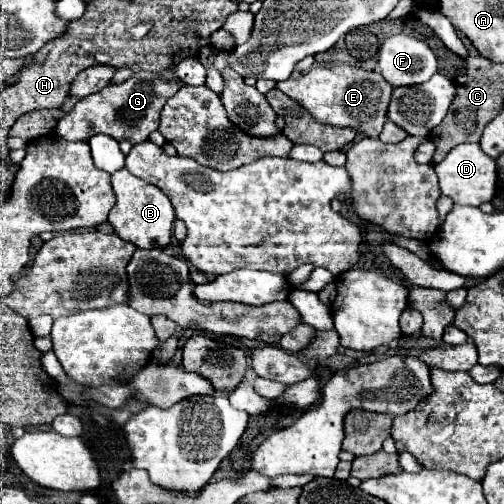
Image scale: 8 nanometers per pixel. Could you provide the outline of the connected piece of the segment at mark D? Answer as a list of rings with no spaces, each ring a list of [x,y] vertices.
[[[465,142],[461,146],[455,146],[453,150],[449,150],[449,154],[433,164],[435,174],[439,176],[439,186],[441,192],[449,198],[453,198],[453,202],[457,204],[471,204],[471,206],[481,206],[483,202],[489,202],[495,196],[497,190],[497,164],[493,162],[493,158],[489,158],[479,144],[471,144]]]

